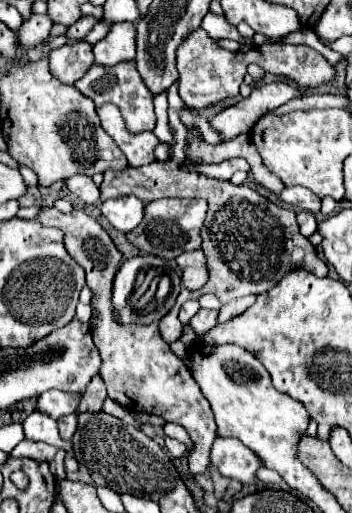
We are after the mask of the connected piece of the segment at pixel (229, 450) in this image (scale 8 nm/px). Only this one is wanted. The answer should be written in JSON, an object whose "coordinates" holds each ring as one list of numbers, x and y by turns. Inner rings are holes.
{"coordinates":[[216,437,210,449,210,463,230,479,240,483,254,483,256,471,262,467,260,459,236,439]]}

